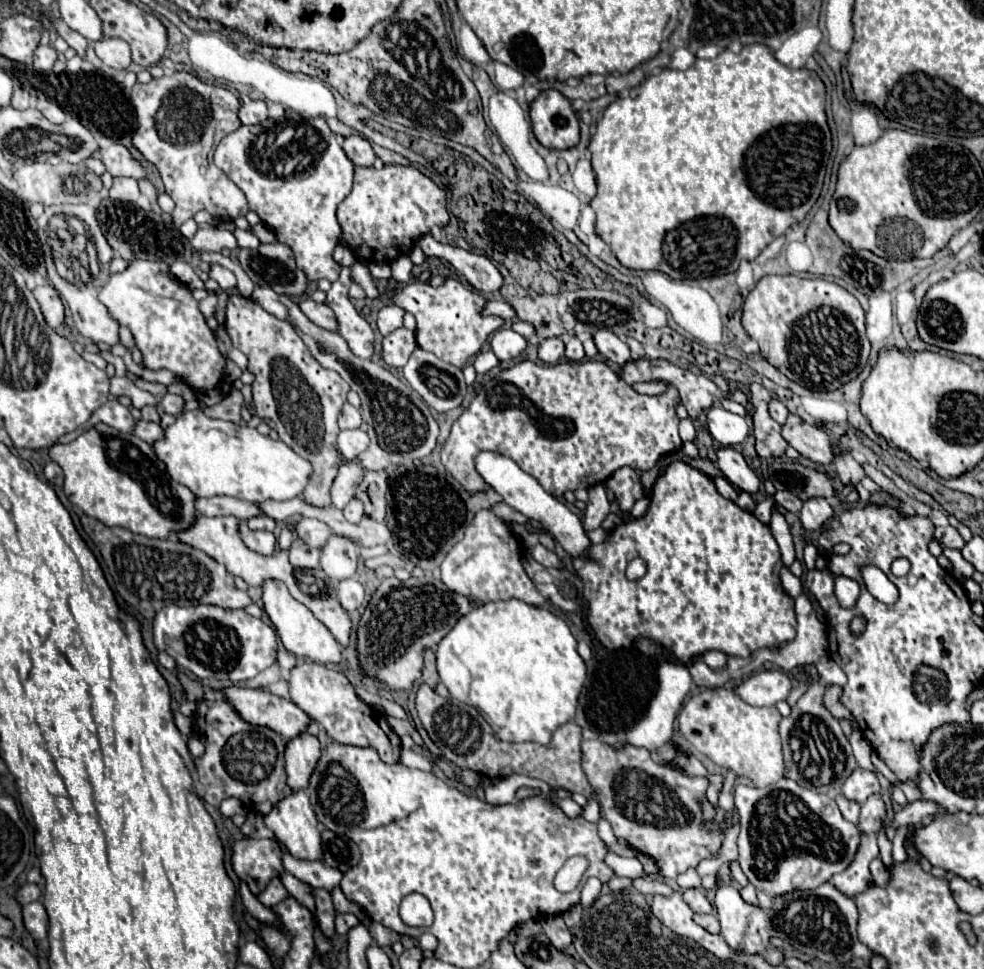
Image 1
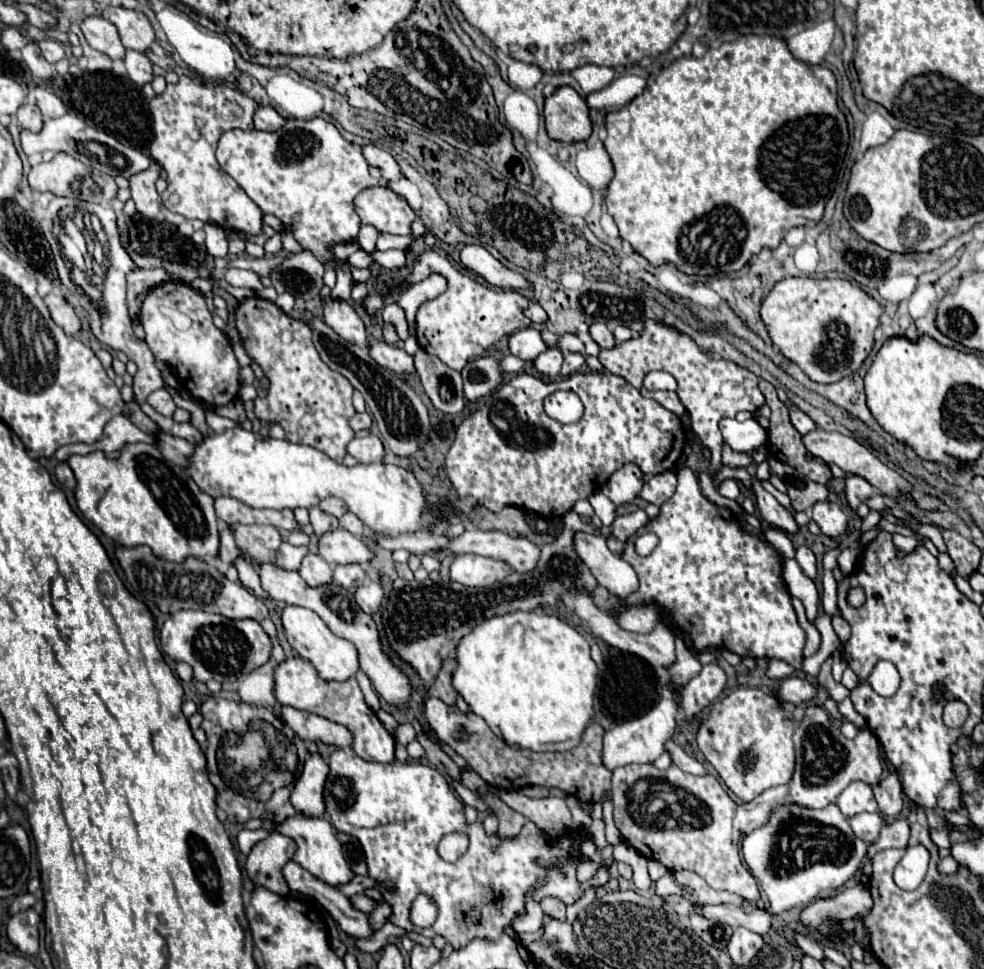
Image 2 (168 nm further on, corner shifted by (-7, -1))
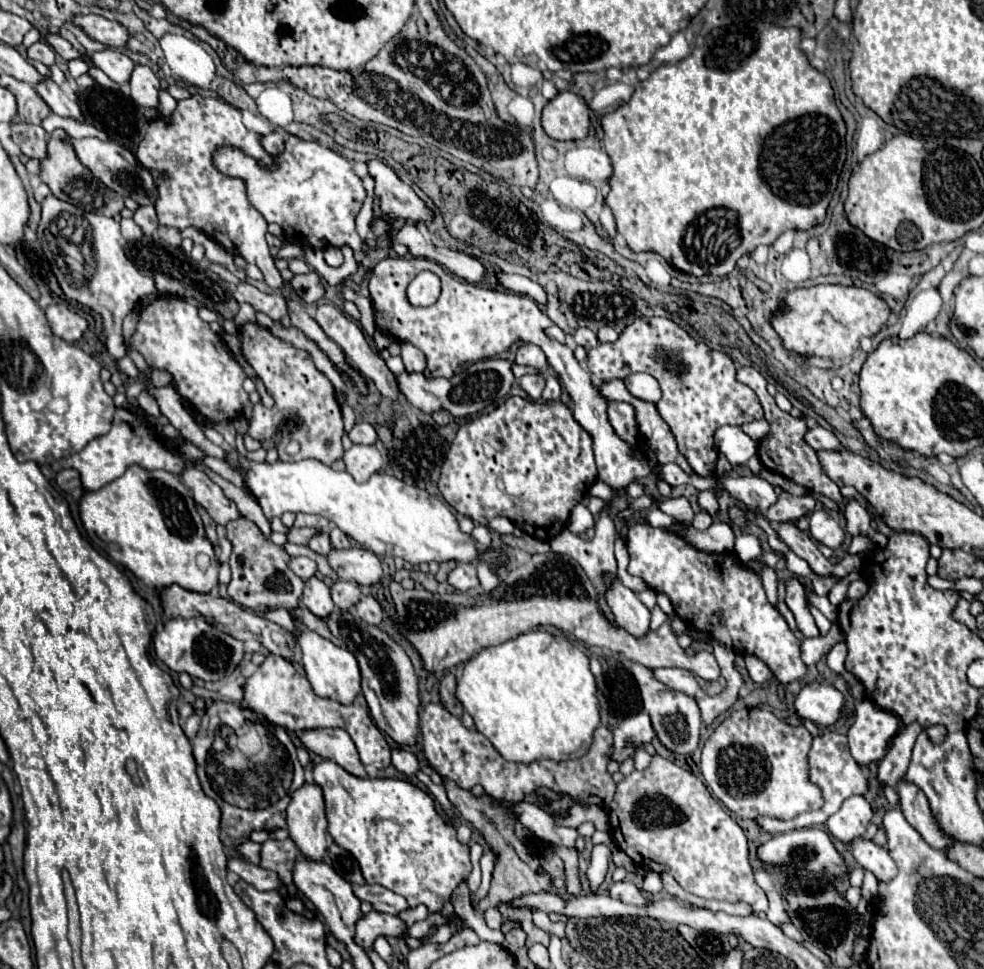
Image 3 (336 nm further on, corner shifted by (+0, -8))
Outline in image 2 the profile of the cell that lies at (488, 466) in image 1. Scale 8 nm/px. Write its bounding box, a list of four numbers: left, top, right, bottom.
[574,533,638,599]

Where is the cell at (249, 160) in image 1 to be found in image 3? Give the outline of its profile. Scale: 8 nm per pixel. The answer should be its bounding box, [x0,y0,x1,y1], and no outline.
[213,140,367,250]

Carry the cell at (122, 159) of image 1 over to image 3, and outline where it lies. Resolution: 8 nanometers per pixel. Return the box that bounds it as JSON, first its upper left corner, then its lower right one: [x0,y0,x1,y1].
[133,206,159,236]

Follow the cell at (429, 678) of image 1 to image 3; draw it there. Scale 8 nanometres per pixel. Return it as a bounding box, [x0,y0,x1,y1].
[439,674,463,718]

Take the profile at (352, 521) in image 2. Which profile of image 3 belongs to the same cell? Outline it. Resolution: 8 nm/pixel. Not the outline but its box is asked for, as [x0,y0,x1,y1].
[329,528,351,550]

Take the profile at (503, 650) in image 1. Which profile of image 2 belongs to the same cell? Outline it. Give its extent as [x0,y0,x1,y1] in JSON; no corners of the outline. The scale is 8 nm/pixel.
[452,611,596,751]

